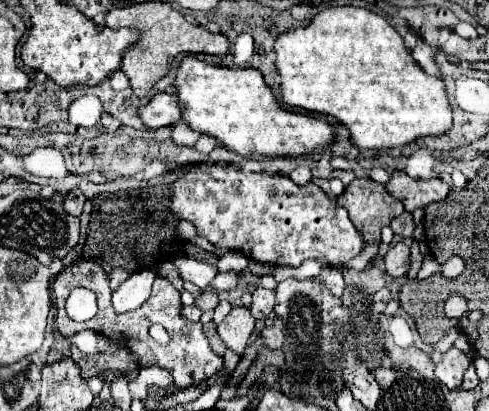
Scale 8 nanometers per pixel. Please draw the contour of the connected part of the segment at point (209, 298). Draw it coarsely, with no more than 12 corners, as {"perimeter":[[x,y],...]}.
{"perimeter":[[206,290],[194,304],[202,310],[214,310],[220,302],[218,294]]}

